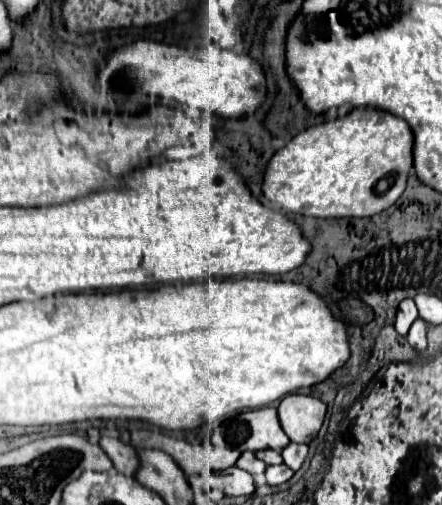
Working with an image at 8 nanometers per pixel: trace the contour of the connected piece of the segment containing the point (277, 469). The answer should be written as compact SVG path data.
M285 464L267 466L267 472L265 472L265 478L267 478L267 484L269 484L269 486L281 486L281 484L285 484L291 476L293 476L293 470L287 468Z

